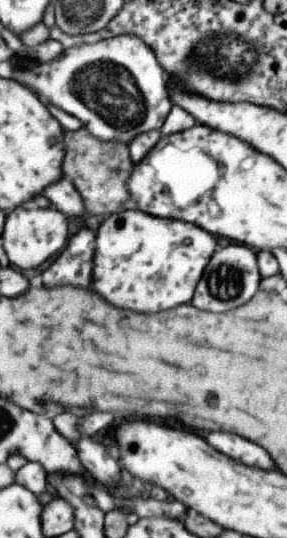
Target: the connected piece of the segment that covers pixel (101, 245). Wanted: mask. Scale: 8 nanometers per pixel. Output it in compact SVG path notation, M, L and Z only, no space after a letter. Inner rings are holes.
M136 209L124 210L118 212L118 214L112 213L108 216L108 218L98 226L98 230L96 230L95 250L94 278L96 278L96 282L92 284L92 288L94 288L100 296L104 296L104 300L108 300L108 302L110 302L112 306L116 306L116 308L128 308L128 310L136 310L136 312L150 314L150 312L160 312L160 310L166 310L166 308L172 308L172 306L178 306L178 304L186 304L186 302L190 300L190 296L192 296L192 292L194 292L194 286L196 286L196 282L200 280L200 276L202 276L202 272L204 272L206 264L208 264L208 258L210 258L214 250L216 250L216 242L214 242L214 238L212 238L208 232L204 232L202 228L198 228L198 226L194 226L194 224L186 224L186 222L180 222L180 220L151 216L150 213L144 213L142 210Z

